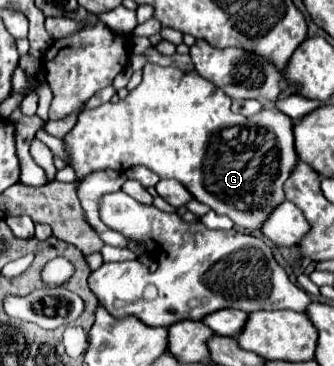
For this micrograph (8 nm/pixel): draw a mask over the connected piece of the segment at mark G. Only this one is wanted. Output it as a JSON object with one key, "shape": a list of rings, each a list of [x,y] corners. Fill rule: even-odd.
{"shape":[[[147,63],[139,87],[119,103],[83,109],[77,117],[77,125],[63,141],[73,157],[73,169],[79,179],[97,169],[127,171],[143,165],[161,179],[177,179],[199,203],[209,205],[219,215],[231,217],[235,225],[247,231],[261,231],[267,215],[285,201],[283,183],[291,177],[299,161],[293,147],[293,121],[277,109],[263,109],[253,117],[243,117],[231,113],[229,107],[231,99],[211,81],[199,77],[197,71],[181,73],[173,67]]]}

